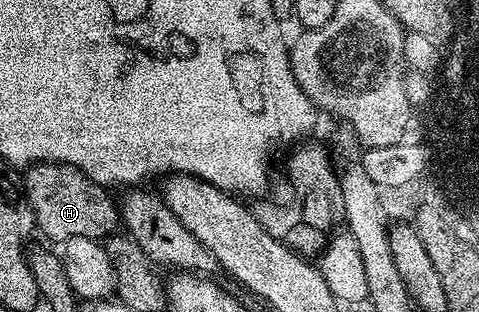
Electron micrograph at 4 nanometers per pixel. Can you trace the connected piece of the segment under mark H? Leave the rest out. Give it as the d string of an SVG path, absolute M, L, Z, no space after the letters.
M40 162L26 167L21 185L31 205L38 233L52 238L56 244L73 236L103 240L116 233L120 216L116 201L107 195L110 194L108 187L97 185L77 168L63 166L60 162Z

